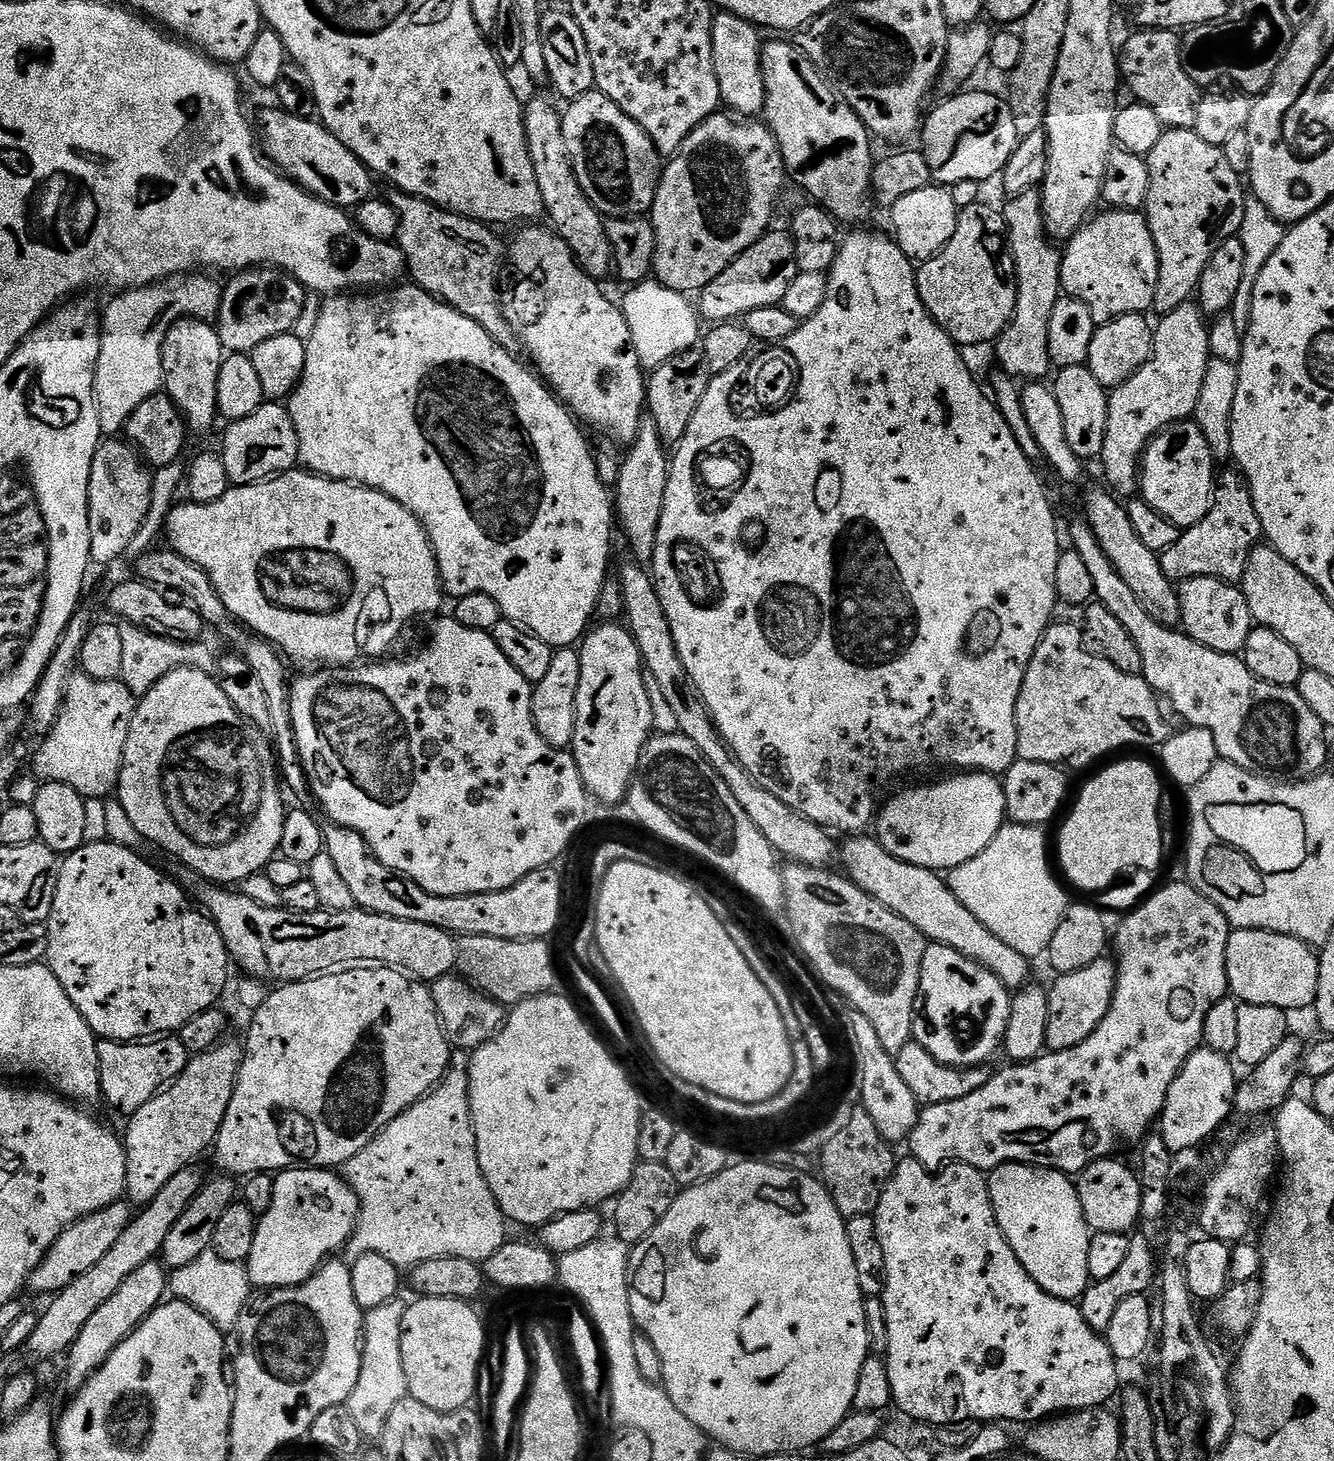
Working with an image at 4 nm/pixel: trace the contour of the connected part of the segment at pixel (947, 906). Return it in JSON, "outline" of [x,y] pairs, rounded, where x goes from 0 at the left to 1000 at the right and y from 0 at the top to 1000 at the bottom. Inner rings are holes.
{"outline":[[[639,571],[633,575],[636,576],[631,578],[628,586],[630,589],[633,588],[632,596],[636,602],[649,612],[661,617],[661,620],[673,626],[673,628],[679,628],[682,634],[693,640],[693,644],[718,650],[718,653],[742,664],[742,667],[745,667],[745,669],[748,669],[748,672],[751,672],[756,678],[767,677],[774,671],[771,655],[763,653],[763,650],[754,648],[751,642],[742,639],[742,637],[739,637],[739,634],[736,634],[736,631],[733,631],[733,628],[730,628],[730,626],[727,626],[727,623],[718,617],[705,598],[670,587],[670,585],[665,583],[659,575],[653,572]]]}

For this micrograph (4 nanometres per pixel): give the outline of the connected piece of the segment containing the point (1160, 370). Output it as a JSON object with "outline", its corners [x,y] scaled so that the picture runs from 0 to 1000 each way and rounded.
{"outline":[[[899,207],[883,209],[883,212],[869,217],[868,221],[864,229],[864,244],[843,263],[833,266],[831,272],[829,303],[826,303],[823,318],[828,320],[830,333],[840,341],[848,340],[852,336],[855,316],[864,299],[896,283],[901,261],[904,261],[908,244],[907,222]]]}

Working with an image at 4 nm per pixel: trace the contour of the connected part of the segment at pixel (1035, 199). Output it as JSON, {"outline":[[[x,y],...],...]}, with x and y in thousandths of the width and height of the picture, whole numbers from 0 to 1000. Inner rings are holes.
{"outline":[[[766,130],[755,139],[756,140],[751,142],[751,147],[756,158],[756,168],[759,169],[762,180],[762,214],[759,216],[759,220],[753,223],[753,228],[745,233],[747,246],[750,248],[747,250],[755,257],[760,257],[765,261],[780,261],[783,259],[783,257],[786,254],[788,255],[790,252],[787,245],[787,216],[790,215],[792,207],[796,205],[795,196],[796,172],[786,162],[786,155],[783,152],[783,138],[779,131]]]}

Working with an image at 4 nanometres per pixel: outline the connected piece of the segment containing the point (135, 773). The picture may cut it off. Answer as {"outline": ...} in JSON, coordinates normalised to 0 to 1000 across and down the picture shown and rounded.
{"outline":[[[130,457],[127,461],[124,461],[112,472],[102,483],[102,488],[97,497],[97,502],[94,505],[94,513],[91,516],[91,527],[90,528],[90,536],[88,537],[88,547],[91,552],[94,552],[94,557],[100,566],[111,574],[112,578],[121,580],[127,583],[137,593],[147,597],[154,602],[166,606],[177,606],[180,603],[188,600],[196,599],[200,595],[201,591],[206,589],[211,576],[213,570],[213,559],[214,552],[210,546],[211,537],[208,533],[208,526],[206,522],[201,521],[201,515],[195,510],[193,502],[181,491],[178,486],[166,475],[165,466],[161,462],[152,460],[148,457]]]}

